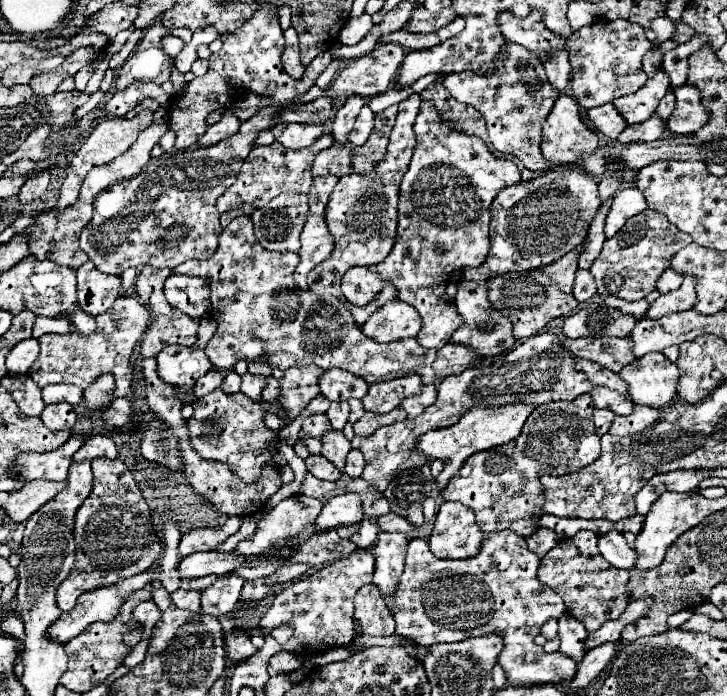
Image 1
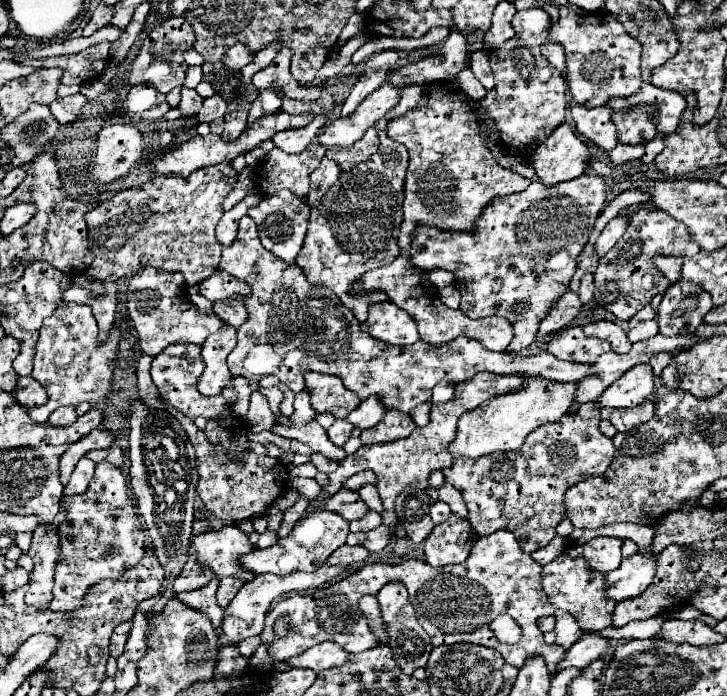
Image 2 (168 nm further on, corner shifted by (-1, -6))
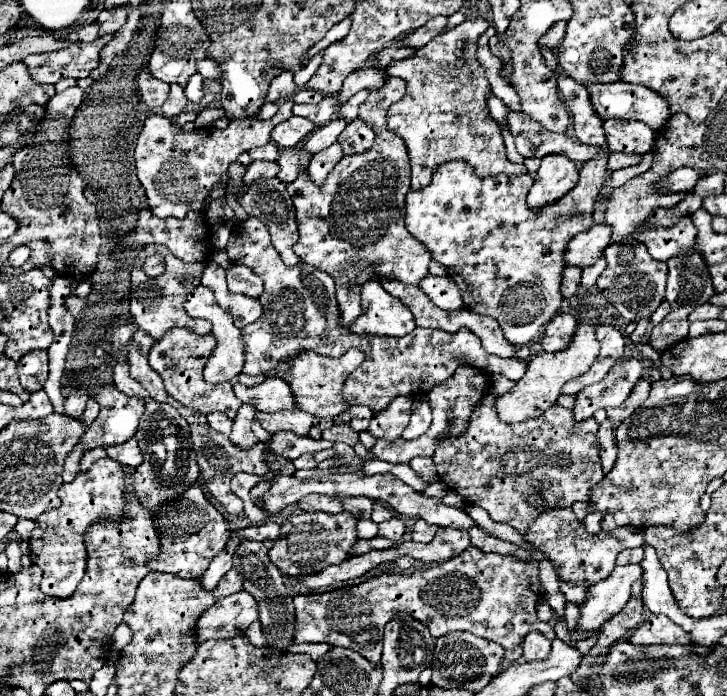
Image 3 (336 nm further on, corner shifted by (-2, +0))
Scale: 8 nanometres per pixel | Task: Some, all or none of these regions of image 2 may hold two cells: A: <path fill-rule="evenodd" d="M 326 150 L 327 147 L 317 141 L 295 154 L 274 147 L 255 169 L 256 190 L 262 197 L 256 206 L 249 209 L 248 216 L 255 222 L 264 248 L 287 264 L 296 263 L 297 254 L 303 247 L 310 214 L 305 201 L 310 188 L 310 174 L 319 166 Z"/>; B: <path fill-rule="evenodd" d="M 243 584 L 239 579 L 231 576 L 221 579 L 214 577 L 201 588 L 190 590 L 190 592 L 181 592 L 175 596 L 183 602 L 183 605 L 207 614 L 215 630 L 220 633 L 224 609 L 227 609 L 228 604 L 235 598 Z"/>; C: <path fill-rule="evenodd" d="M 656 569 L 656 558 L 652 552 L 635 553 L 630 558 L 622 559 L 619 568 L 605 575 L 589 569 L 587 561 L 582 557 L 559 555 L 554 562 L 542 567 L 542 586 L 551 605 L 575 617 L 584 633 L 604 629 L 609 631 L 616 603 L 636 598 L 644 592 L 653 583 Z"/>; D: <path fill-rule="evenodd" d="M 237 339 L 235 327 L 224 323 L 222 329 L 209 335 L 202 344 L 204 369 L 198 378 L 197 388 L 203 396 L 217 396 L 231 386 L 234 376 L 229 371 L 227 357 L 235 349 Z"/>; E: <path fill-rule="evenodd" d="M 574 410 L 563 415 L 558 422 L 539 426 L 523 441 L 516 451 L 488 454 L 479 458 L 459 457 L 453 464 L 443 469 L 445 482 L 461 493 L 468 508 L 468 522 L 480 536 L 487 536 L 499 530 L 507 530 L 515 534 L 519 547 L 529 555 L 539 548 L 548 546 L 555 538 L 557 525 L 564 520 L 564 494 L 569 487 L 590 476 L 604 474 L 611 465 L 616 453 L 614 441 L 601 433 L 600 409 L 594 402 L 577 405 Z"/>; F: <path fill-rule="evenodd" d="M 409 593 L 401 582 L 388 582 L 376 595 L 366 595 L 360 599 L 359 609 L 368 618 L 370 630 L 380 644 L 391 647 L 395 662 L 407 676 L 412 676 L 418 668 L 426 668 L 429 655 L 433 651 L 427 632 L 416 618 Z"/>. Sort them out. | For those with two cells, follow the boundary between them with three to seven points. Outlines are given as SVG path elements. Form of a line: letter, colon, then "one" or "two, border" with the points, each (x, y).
A: two, border (262, 195), (285, 188), (304, 200)
B: two, border (220, 579), (215, 593), (215, 600), (220, 607), (224, 608)
C: two, border (604, 575), (605, 595), (615, 603)
D: one
E: one
F: two, border (376, 595), (380, 608), (380, 618), (385, 626), (386, 643)

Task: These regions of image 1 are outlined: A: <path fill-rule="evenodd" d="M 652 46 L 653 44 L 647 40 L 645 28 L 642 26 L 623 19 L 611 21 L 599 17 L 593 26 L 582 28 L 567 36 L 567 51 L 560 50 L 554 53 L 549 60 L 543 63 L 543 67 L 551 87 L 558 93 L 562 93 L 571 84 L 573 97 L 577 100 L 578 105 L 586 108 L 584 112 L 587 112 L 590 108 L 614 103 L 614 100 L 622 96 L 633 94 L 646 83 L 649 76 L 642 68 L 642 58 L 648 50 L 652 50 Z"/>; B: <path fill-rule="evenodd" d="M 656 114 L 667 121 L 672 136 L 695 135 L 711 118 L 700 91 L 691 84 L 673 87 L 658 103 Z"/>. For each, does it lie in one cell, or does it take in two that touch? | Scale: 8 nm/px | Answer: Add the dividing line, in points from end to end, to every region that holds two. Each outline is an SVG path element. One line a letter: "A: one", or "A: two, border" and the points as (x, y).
A: two, border (567, 50), (570, 67), (571, 83)
B: two, border (672, 88), (674, 106), (665, 119)

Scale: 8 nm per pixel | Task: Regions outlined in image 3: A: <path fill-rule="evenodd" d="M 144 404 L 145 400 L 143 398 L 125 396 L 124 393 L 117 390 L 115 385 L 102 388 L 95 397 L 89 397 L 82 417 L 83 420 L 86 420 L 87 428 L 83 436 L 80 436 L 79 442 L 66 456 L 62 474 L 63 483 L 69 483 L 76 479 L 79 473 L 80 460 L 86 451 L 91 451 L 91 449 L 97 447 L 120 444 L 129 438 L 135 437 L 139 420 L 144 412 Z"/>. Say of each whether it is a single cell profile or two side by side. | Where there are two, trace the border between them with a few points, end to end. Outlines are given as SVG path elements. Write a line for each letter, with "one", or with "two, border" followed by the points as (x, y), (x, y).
A: two, border (95, 397), (99, 403), (99, 410), (88, 427)

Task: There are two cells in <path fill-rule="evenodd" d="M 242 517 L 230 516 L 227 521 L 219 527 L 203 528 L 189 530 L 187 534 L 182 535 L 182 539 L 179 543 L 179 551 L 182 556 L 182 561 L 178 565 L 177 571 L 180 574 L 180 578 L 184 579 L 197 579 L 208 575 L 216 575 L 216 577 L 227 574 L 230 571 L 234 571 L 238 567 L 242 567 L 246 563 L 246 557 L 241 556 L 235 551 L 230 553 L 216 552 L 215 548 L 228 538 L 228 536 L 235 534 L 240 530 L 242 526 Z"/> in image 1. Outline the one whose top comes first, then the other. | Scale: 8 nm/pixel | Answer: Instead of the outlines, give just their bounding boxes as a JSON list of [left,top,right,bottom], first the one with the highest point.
[[180,516,242,557],[177,551,246,580]]

